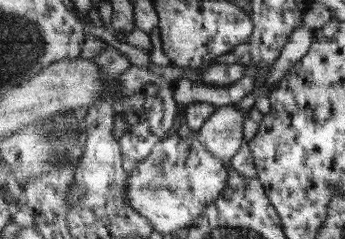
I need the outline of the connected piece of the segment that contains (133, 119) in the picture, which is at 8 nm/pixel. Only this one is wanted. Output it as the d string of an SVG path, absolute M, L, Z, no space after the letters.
M132 65L119 76L122 82L124 98L119 100L118 111L126 116L129 130L119 139L125 165L128 170L133 169L139 162L145 160L155 148L155 145L167 136L176 119L178 104L174 97L173 82L165 80L147 68Z

